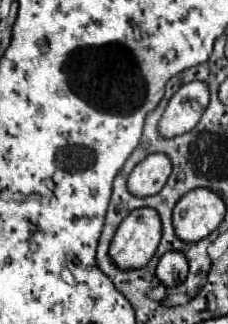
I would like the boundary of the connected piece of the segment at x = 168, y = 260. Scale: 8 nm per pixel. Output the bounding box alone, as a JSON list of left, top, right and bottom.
[157,251,189,287]

